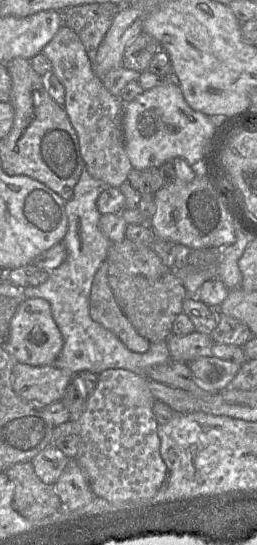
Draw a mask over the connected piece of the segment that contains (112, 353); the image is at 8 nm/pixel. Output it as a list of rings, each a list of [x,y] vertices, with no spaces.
[[[86,168],[82,171],[80,180],[74,188],[73,197],[65,203],[68,231],[63,243],[67,258],[50,273],[47,281],[36,287],[24,288],[23,294],[25,299],[43,298],[50,304],[53,319],[64,342],[62,350],[52,363],[53,366],[69,370],[73,374],[90,371],[99,375],[107,369],[126,369],[146,377],[148,368],[172,360],[167,341],[150,343],[147,351],[134,352],[112,331],[95,322],[90,316],[93,279],[102,262],[106,260],[111,244],[99,228],[101,214],[97,210],[100,194],[109,187],[105,182],[93,178]]]

